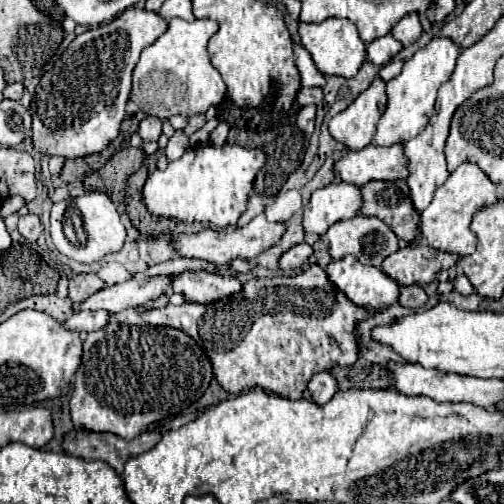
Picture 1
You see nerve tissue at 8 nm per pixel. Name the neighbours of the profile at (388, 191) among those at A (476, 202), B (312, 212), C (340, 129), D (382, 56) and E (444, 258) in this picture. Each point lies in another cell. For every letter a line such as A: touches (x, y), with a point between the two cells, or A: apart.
A: touches (420, 226)
B: touches (362, 199)
C: apart
D: apart
E: touches (411, 243)

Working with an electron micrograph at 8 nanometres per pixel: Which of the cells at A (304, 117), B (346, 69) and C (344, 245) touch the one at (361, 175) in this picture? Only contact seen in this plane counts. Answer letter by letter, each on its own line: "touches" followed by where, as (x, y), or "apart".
A: apart
B: apart
C: apart

